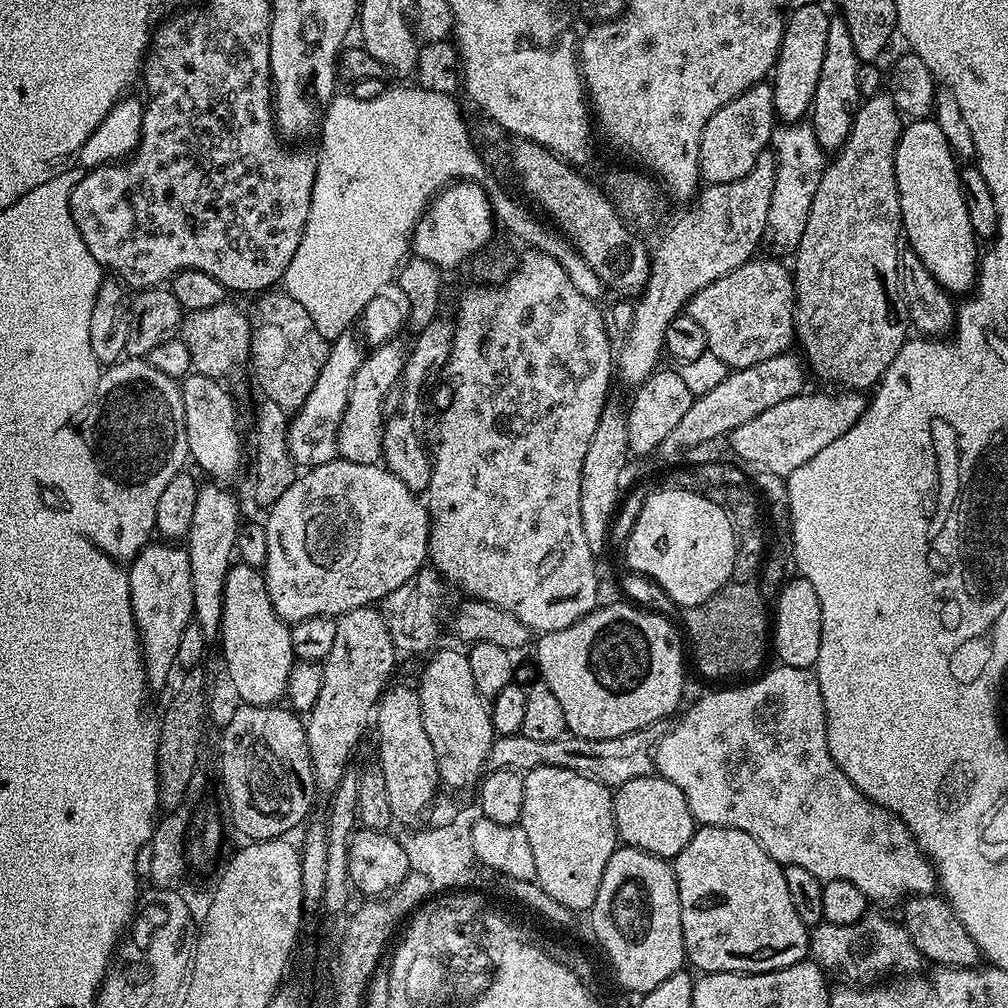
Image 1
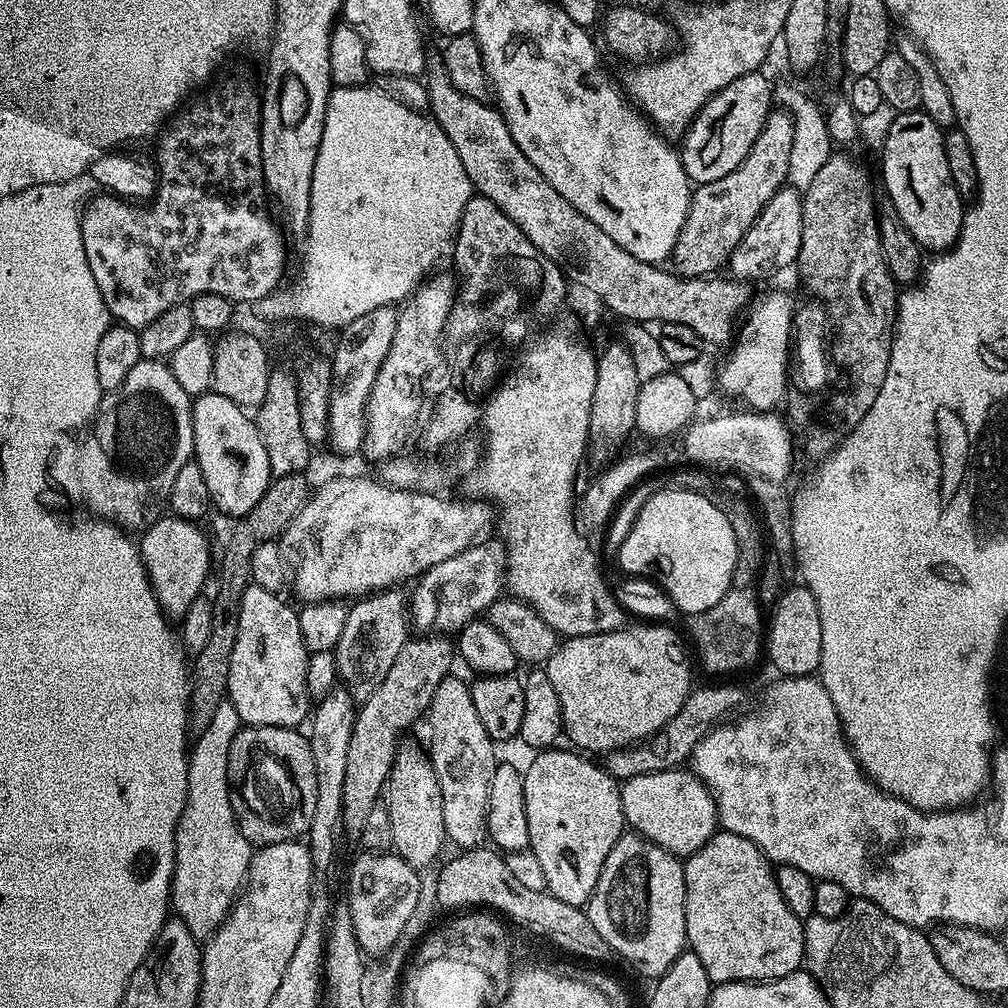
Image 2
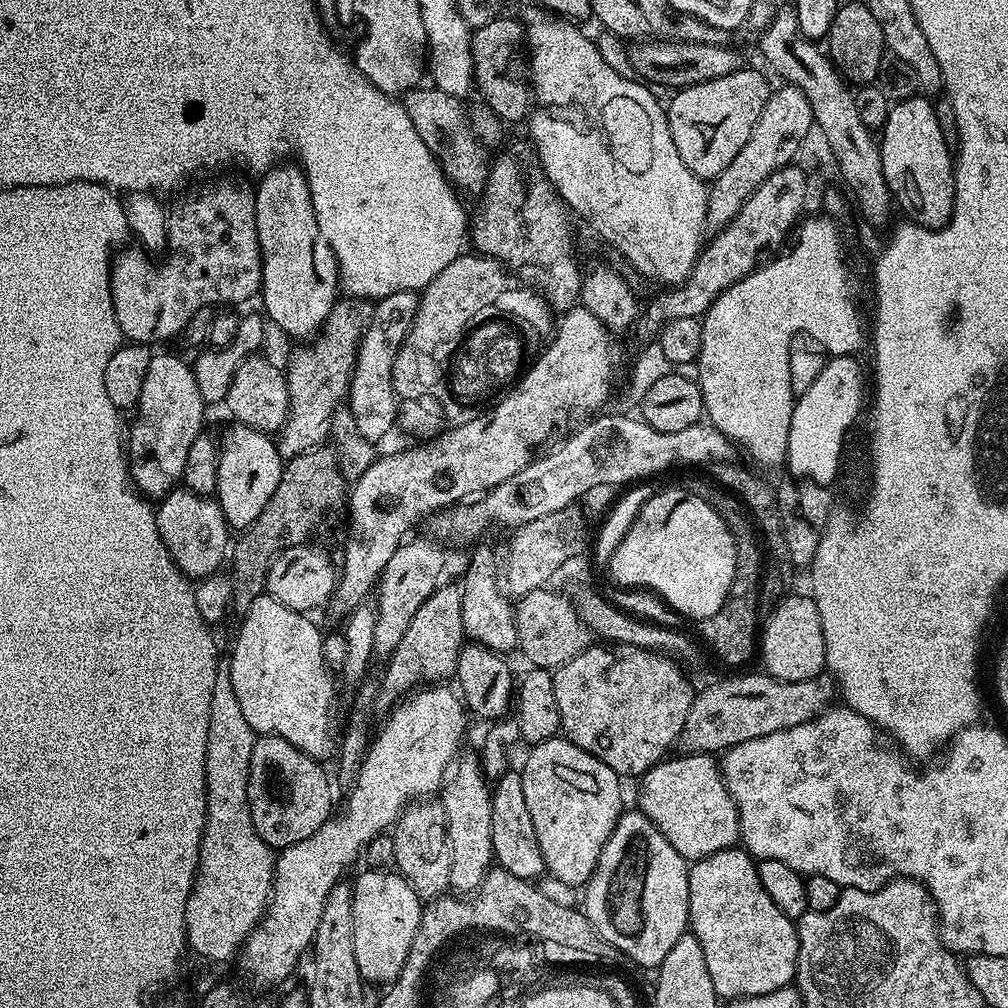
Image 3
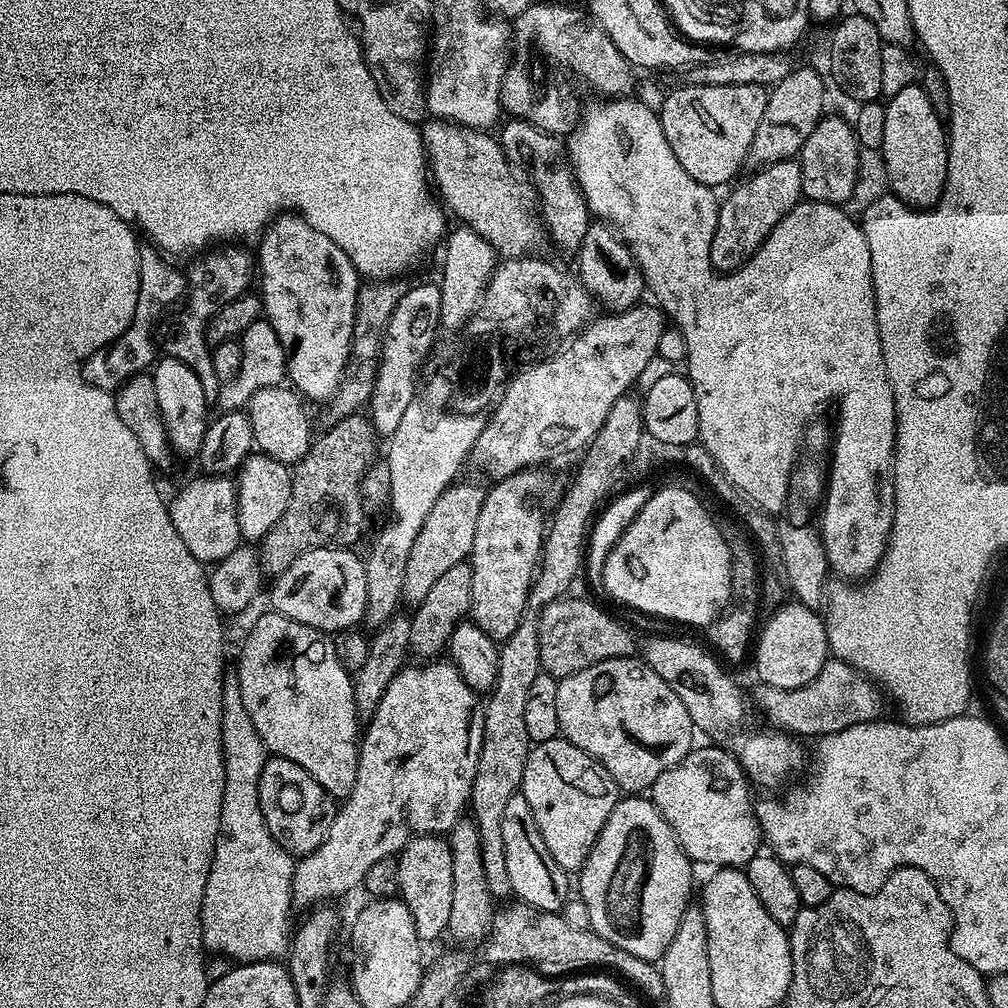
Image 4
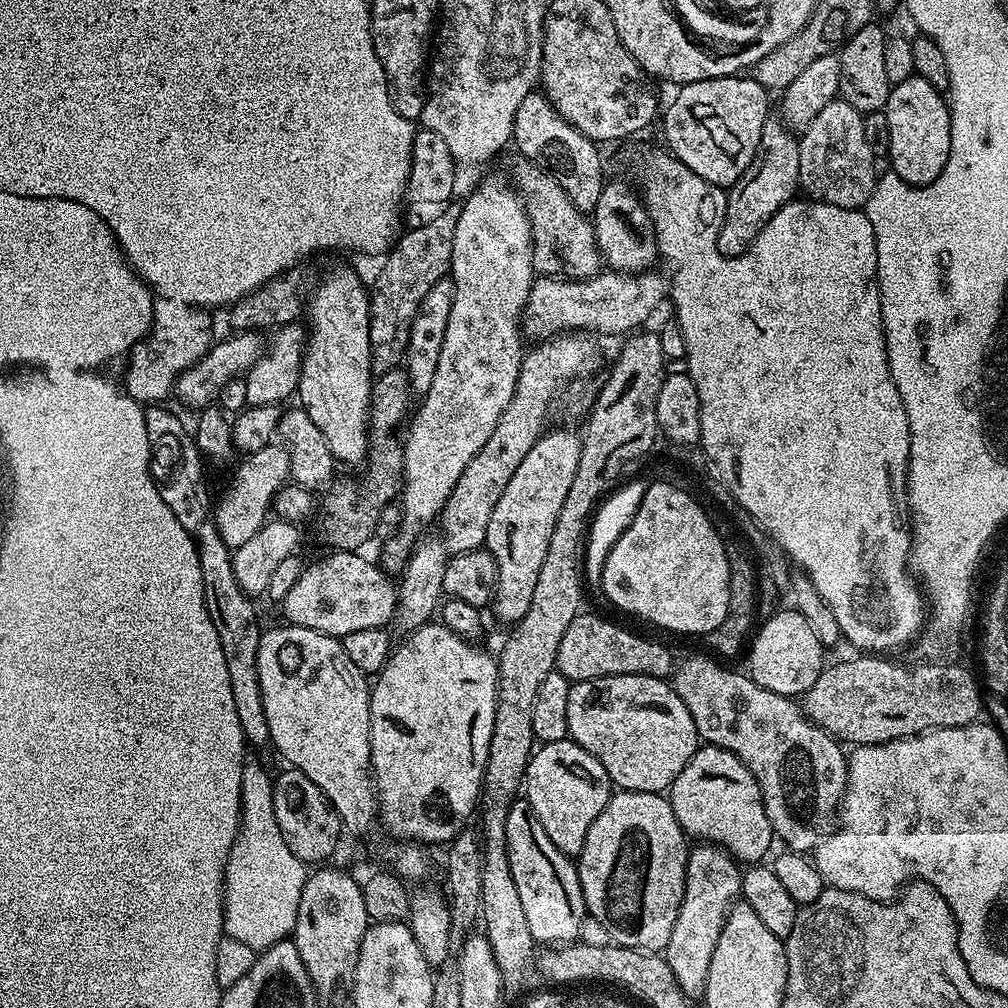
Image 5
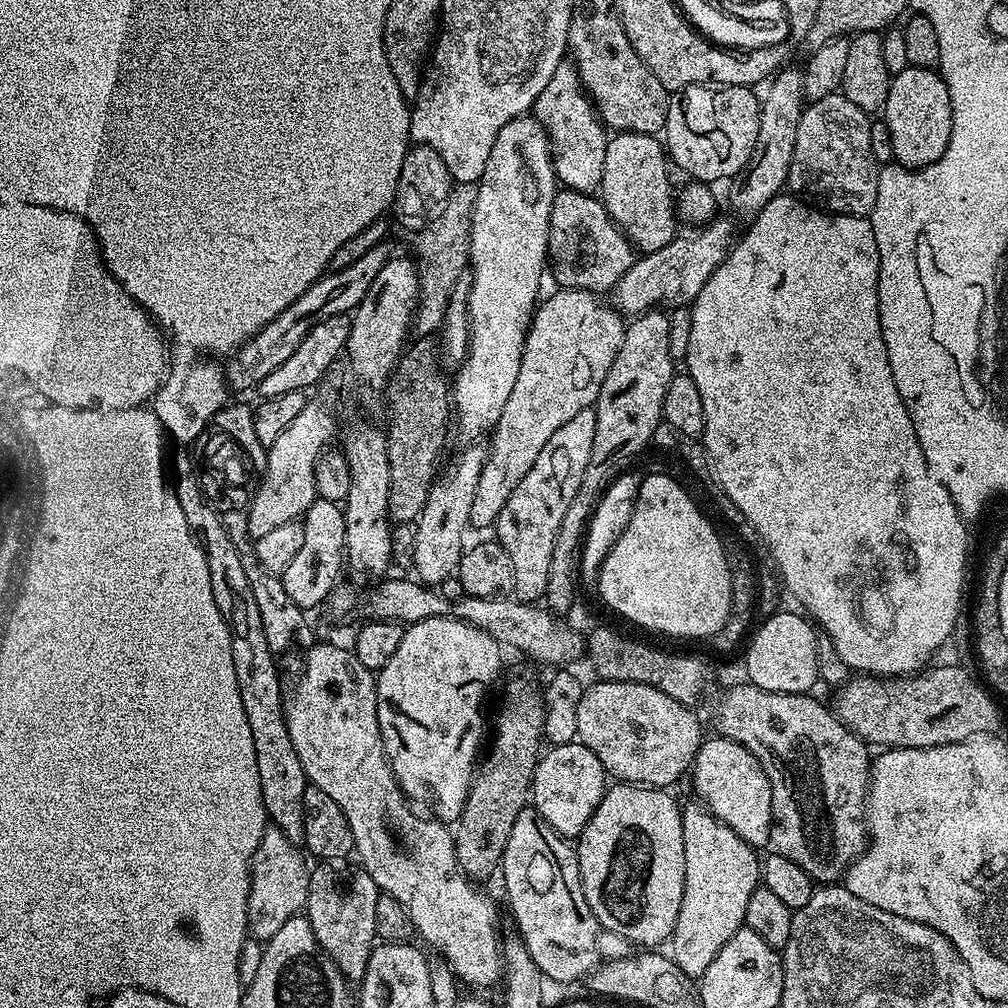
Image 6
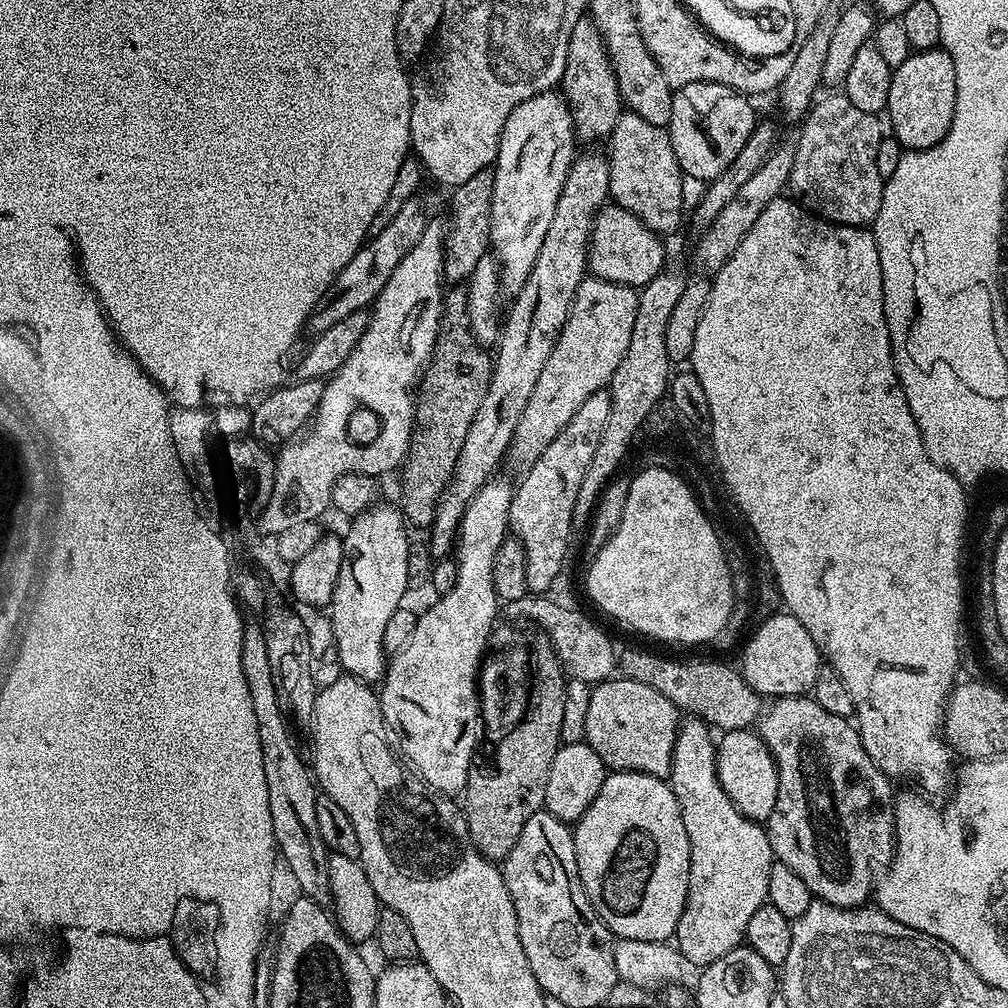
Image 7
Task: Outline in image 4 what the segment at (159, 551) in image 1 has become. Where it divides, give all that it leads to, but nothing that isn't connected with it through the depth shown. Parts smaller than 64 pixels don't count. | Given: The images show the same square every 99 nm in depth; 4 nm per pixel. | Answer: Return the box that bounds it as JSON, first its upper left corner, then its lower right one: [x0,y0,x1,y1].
[168,474,241,566]

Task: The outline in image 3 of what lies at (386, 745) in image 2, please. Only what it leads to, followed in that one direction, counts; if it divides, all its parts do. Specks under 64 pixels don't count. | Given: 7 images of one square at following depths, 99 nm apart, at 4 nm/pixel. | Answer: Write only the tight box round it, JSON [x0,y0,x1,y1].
[377,584,466,709]

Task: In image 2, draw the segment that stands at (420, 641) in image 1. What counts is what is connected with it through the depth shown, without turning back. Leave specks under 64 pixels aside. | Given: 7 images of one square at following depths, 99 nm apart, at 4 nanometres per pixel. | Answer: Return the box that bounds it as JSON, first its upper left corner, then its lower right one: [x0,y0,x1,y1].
[410,539,506,633]

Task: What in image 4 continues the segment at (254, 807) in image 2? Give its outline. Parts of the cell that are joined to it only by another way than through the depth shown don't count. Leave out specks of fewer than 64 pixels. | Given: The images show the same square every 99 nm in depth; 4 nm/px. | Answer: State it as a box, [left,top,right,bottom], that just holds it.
[258,756,338,858]

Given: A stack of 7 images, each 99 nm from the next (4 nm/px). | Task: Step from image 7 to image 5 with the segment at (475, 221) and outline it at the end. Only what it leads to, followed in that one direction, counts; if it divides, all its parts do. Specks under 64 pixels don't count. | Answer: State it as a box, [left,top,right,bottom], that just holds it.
[370,206,459,376]

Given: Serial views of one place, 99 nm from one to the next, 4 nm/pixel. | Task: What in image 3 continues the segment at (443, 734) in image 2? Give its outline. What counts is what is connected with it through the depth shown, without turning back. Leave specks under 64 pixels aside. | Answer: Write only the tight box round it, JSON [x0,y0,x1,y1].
[438,751,494,894]

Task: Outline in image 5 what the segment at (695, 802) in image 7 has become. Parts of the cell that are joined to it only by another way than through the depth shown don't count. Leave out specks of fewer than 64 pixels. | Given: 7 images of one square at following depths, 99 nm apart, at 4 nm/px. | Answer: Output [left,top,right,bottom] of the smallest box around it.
[662,843,742,998]

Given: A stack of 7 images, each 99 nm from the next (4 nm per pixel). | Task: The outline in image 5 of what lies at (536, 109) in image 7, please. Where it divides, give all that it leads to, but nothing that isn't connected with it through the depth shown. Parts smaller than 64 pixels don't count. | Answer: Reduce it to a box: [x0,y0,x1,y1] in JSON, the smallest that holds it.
[379,176,534,574]

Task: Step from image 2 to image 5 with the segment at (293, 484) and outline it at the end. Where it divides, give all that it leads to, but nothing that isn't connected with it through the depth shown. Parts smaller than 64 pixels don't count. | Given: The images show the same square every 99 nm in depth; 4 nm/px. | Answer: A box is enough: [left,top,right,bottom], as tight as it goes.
[318,367,410,550]

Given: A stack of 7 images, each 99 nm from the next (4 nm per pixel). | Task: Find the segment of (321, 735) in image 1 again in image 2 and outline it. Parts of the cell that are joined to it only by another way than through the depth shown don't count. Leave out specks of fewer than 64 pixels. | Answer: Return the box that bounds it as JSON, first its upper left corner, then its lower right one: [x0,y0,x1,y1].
[336,590,410,702]

